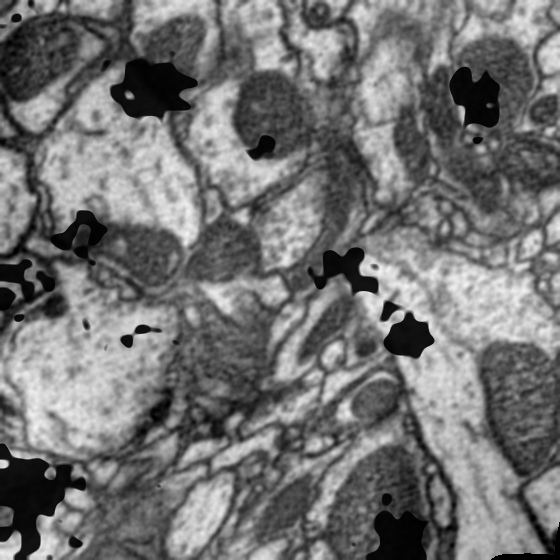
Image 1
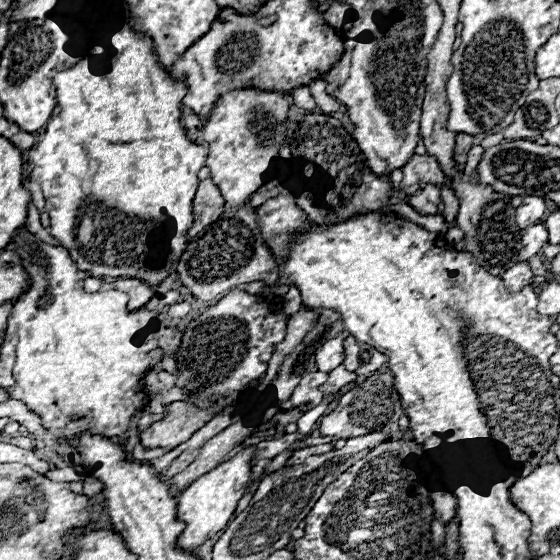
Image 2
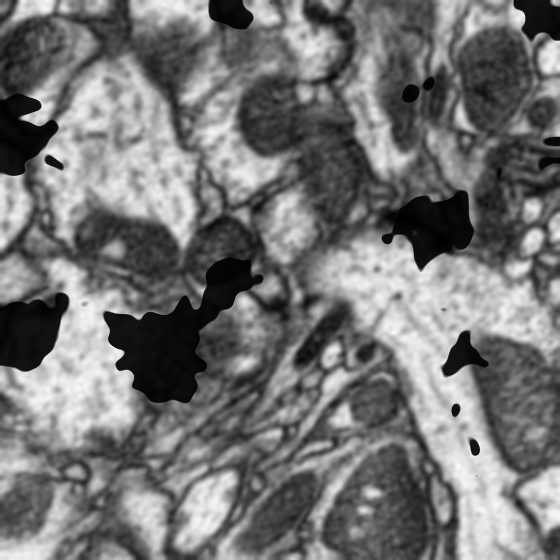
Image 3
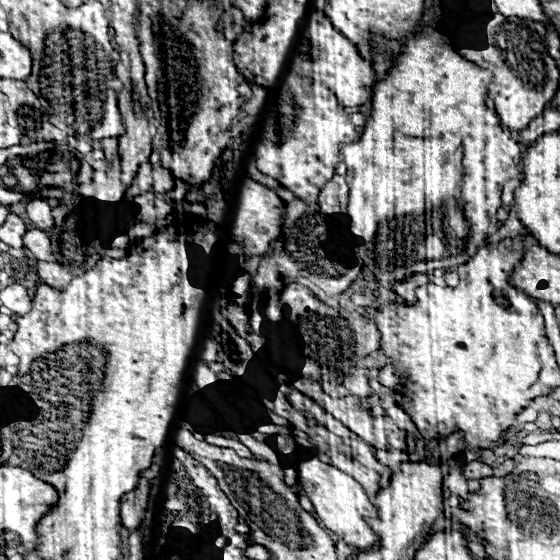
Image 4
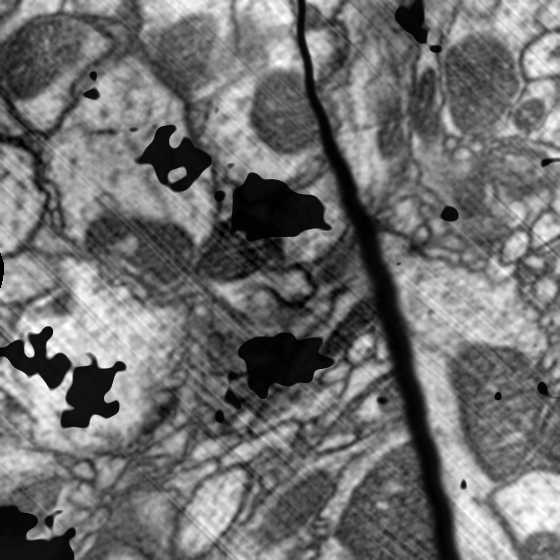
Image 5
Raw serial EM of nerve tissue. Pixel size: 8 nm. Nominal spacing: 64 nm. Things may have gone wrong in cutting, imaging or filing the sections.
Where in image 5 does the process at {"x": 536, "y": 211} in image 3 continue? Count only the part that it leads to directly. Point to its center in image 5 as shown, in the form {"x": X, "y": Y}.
{"x": 518, "y": 210}

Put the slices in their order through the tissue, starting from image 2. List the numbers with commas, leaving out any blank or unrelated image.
2, 4, 3, 5, 1

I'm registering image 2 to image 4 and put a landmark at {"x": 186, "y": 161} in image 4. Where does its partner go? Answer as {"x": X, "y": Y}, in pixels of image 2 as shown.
{"x": 392, "y": 155}

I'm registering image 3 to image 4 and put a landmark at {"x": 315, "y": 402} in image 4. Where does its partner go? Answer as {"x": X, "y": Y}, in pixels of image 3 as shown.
{"x": 225, "y": 408}

